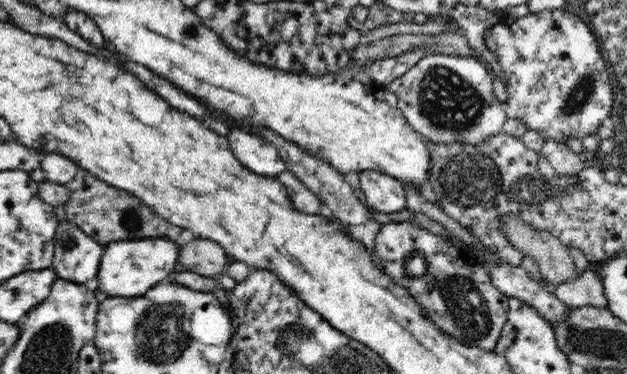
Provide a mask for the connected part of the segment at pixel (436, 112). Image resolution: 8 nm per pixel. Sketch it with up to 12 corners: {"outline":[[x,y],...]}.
{"outline":[[431,53],[381,85],[424,140],[479,145],[507,112],[478,57]]}

